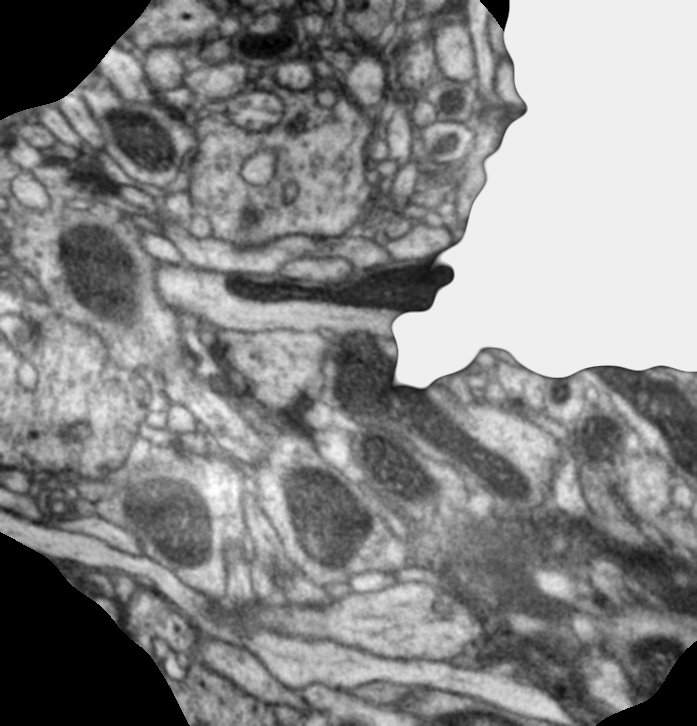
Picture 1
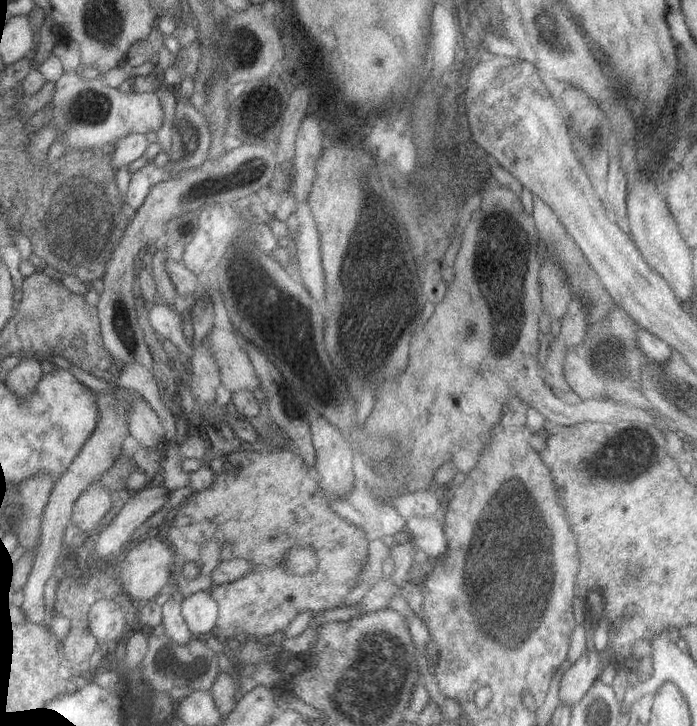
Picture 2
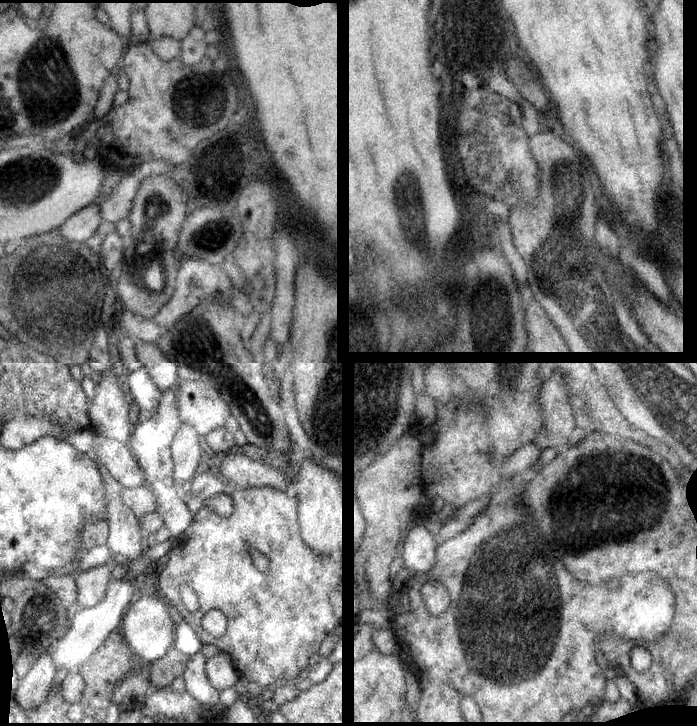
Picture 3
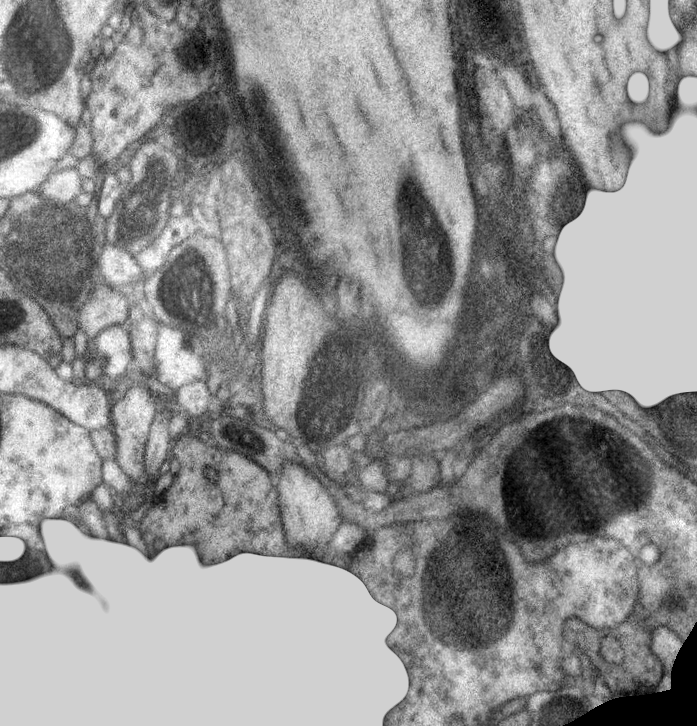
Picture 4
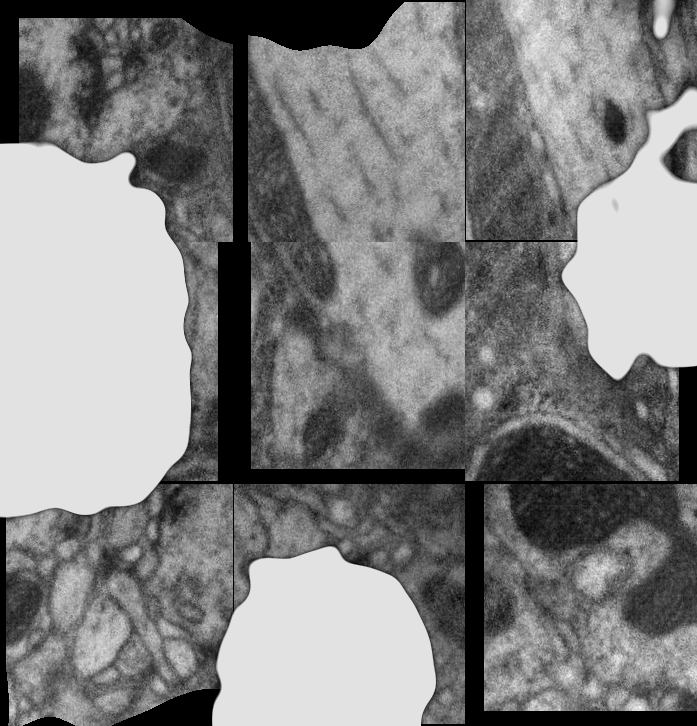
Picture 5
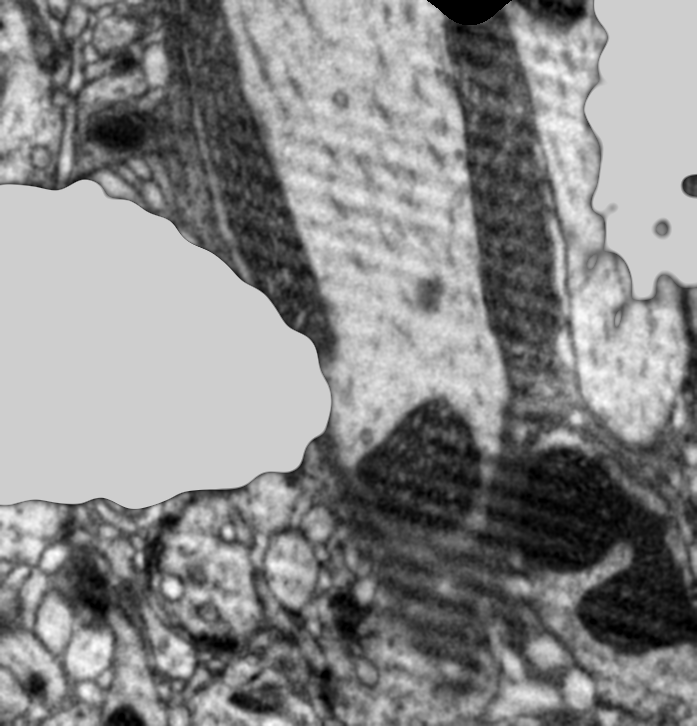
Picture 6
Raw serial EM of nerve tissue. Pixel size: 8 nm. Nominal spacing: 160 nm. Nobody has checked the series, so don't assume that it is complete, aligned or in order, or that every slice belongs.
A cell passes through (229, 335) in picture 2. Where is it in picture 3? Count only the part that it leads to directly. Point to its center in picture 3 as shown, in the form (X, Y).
(201, 405)

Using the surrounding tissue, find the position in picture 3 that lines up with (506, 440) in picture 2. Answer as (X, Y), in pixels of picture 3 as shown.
(514, 470)

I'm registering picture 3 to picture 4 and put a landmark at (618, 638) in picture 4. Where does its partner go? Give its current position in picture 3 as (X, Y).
(656, 663)

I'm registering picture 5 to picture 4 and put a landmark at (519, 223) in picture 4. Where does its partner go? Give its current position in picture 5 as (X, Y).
(506, 232)

